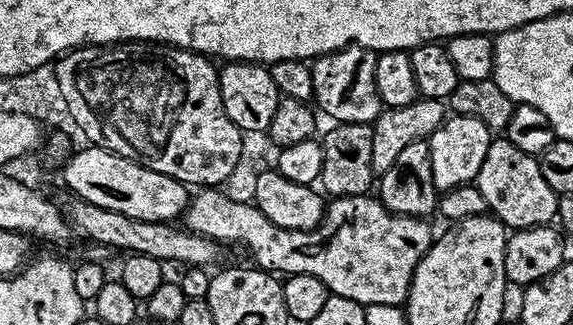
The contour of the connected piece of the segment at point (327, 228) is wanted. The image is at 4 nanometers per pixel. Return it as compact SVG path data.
M205 188L192 195L189 209L183 215L184 225L190 231L222 244L234 242L235 245L242 246L243 249L249 250L250 256L257 261L254 263L260 269L276 272L281 276L291 274L315 276L323 280L330 294L347 296L347 300L355 300L363 307L375 304L401 306L405 297L409 295L409 285L415 268L421 257L433 245L435 237L435 231L428 226L430 224L428 221L392 214L381 203L380 197L369 194L333 198L325 207L323 220L314 230L288 230L271 224L271 220L267 220L267 216L263 216L263 212L259 212L256 205L248 201L236 202L235 199L220 194L221 192L217 188Z

